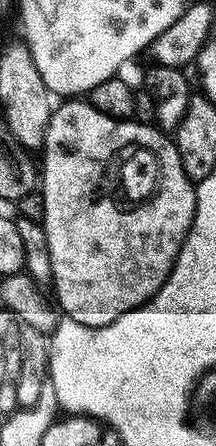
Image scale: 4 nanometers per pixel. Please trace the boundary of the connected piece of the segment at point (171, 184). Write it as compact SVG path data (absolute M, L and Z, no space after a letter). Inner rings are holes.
M68 98L55 105L44 135L44 164L42 160L42 193L44 196L44 218L42 225L49 244L50 266L52 267L51 287L56 287L55 303L67 319L82 326L101 328L114 322L122 314L140 308L158 294L158 290L170 278L174 270L176 255L182 250L190 226L194 222L196 209L196 184L182 170L182 158L176 149L176 141L152 124L141 124L139 120L115 120L99 112L84 98Z

